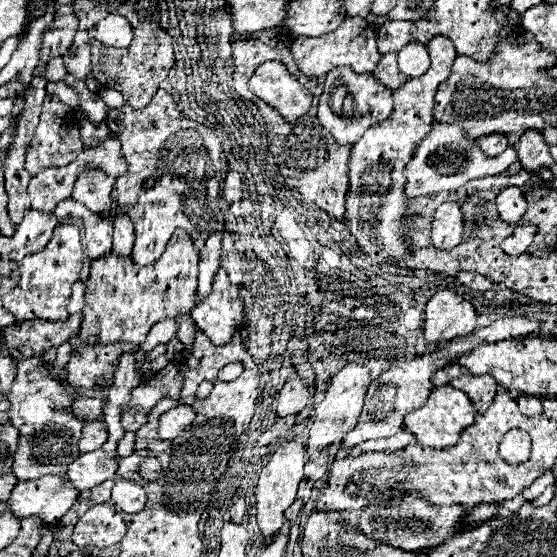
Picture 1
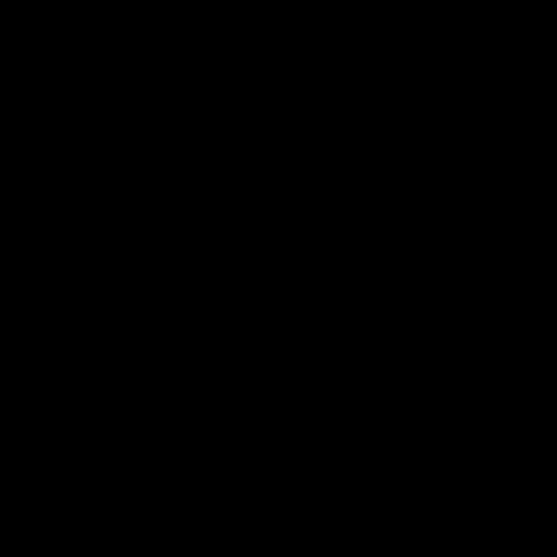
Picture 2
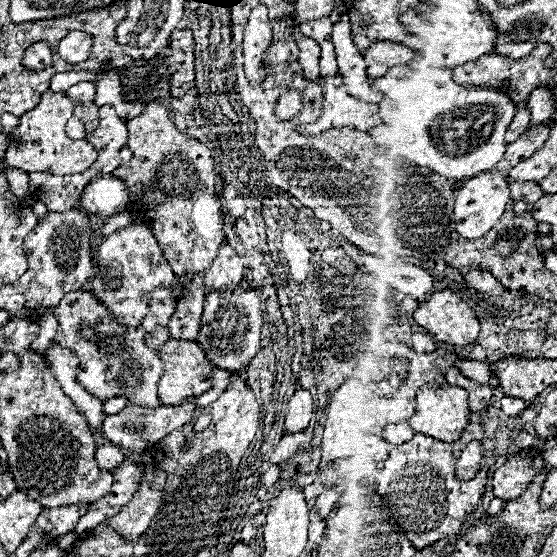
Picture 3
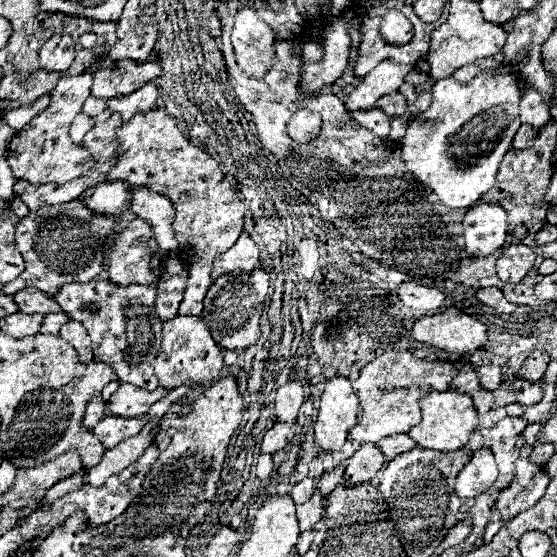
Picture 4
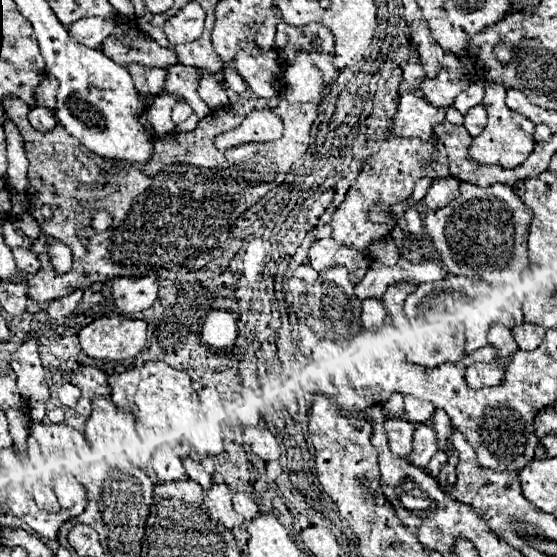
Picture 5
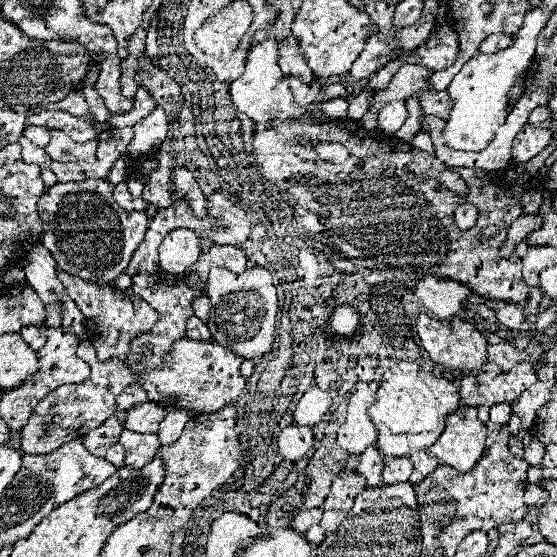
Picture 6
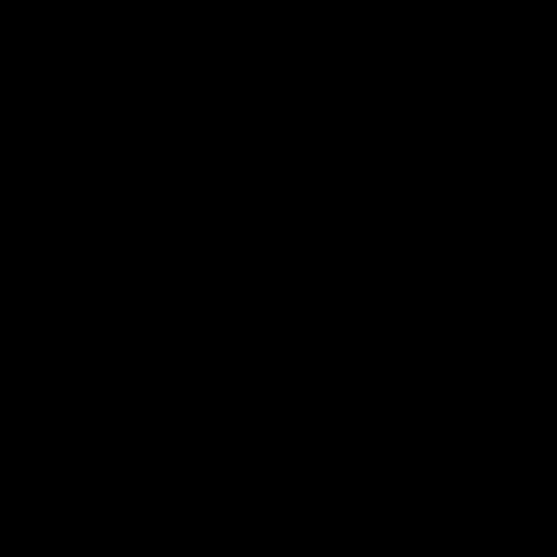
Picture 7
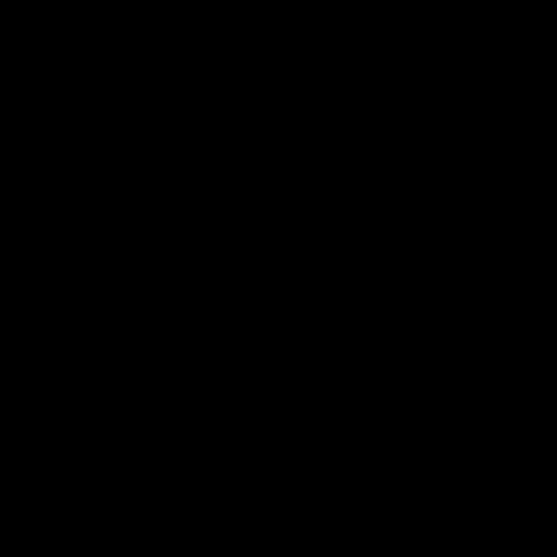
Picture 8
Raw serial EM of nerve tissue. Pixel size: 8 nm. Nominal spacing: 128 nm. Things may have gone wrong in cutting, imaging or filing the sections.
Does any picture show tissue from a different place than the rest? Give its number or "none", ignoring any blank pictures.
none

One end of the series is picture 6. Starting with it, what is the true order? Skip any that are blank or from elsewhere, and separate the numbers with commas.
6, 5, 4, 3, 1

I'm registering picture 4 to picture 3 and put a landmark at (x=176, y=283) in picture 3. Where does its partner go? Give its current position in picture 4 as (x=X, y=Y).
(x=186, y=269)

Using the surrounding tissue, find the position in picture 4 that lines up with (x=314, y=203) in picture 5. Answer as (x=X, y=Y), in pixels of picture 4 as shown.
(x=259, y=203)

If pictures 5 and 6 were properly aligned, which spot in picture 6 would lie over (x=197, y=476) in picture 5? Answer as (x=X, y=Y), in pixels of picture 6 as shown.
(x=362, y=485)

